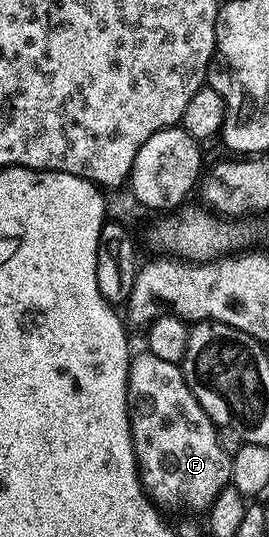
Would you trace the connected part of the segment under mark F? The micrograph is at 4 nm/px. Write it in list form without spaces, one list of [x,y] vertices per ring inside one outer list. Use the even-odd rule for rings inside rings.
[[[147,351],[133,356],[128,362],[128,418],[132,428],[132,442],[136,452],[136,465],[140,469],[140,481],[149,496],[157,503],[185,501],[193,511],[207,510],[221,490],[229,486],[224,478],[224,461],[230,456],[220,442],[217,426],[206,415],[198,399],[190,391],[179,364],[158,359]]]

